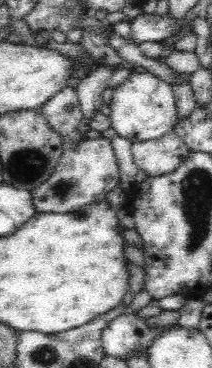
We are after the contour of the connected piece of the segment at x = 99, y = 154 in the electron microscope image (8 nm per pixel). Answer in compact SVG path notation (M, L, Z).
M62 136L63 153L55 172L37 187L31 188L30 194L35 213L73 213L90 206L105 202L107 193L120 184L120 172L114 150L108 138L85 138L73 140Z

